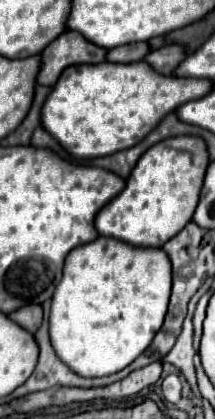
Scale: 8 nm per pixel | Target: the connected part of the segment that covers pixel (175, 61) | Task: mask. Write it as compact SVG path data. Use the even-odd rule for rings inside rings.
M166 45L160 47L156 51L150 51L150 55L146 55L144 61L148 61L158 73L162 75L172 75L176 71L176 67L186 59L186 47L184 45Z

